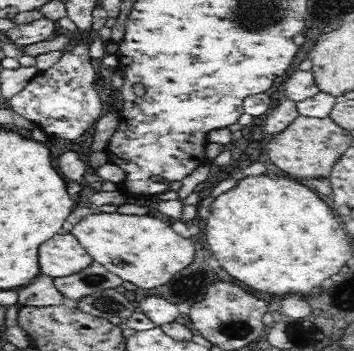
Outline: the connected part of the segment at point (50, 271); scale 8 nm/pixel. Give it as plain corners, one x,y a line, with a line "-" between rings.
70,233
52,236
39,248
40,272
53,277
66,277
85,270
94,261
80,242

